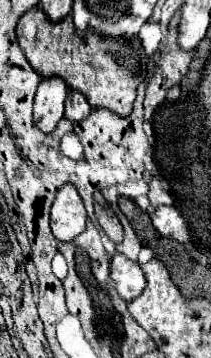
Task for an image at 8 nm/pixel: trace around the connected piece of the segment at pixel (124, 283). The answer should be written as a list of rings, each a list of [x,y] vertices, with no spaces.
[[[115,253],[111,259],[111,279],[117,283],[117,293],[127,303],[145,289],[145,275],[139,263],[127,259],[123,253]]]

